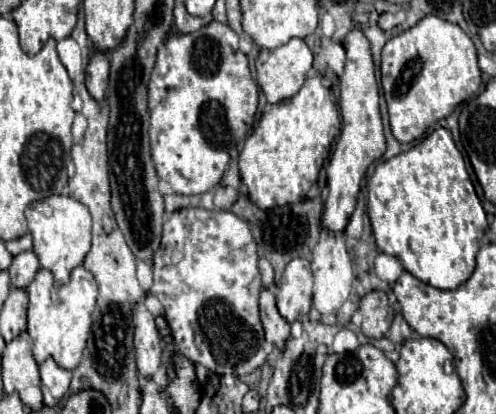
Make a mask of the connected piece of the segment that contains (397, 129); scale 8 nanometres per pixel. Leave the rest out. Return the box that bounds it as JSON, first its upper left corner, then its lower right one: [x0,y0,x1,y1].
[382,14,480,142]

